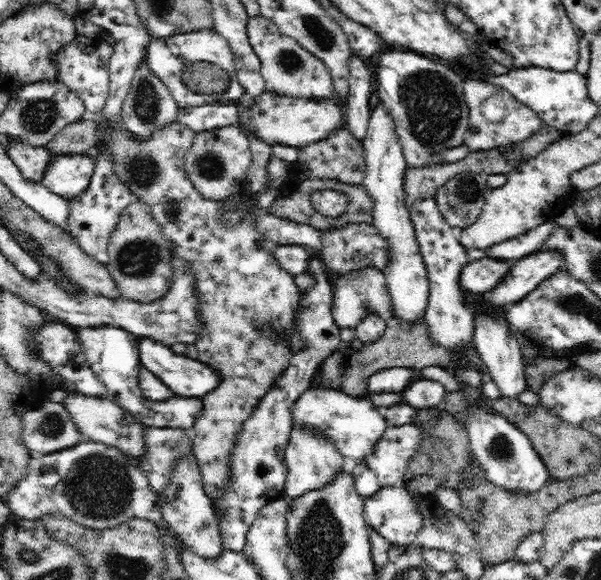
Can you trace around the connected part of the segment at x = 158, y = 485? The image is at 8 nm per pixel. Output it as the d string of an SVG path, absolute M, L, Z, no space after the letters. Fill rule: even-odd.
M144 426L145 457L151 465L148 484L158 494L165 489L173 475L177 459L189 455L191 434L177 428Z

